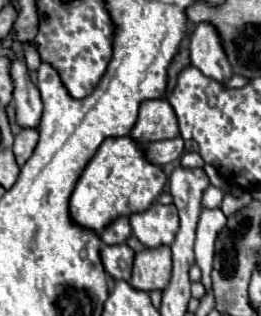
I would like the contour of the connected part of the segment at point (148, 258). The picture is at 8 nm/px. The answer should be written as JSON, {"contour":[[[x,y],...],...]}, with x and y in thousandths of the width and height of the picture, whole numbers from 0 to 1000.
{"contour":[[[613,775],[598,788],[544,788],[513,813],[506,845],[506,908],[544,921],[628,915],[651,889],[659,864],[659,807],[644,775]]]}

